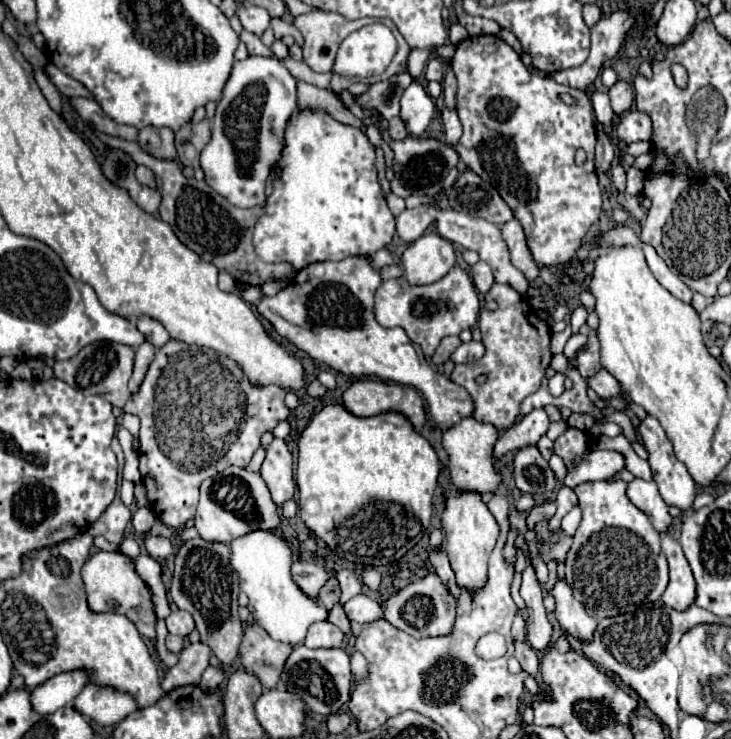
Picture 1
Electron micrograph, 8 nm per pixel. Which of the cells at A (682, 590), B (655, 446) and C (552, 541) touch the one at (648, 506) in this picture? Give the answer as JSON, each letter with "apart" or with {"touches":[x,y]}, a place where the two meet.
{"A":{"touches":[667,531]},"B":{"touches":[660,493]},"C":"apart"}

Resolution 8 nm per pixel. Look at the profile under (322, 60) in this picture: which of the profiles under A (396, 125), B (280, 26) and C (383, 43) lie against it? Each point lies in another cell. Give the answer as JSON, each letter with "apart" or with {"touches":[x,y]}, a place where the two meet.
{"A":"apart","B":{"touches":[298,30]},"C":{"touches":[345,38]}}

